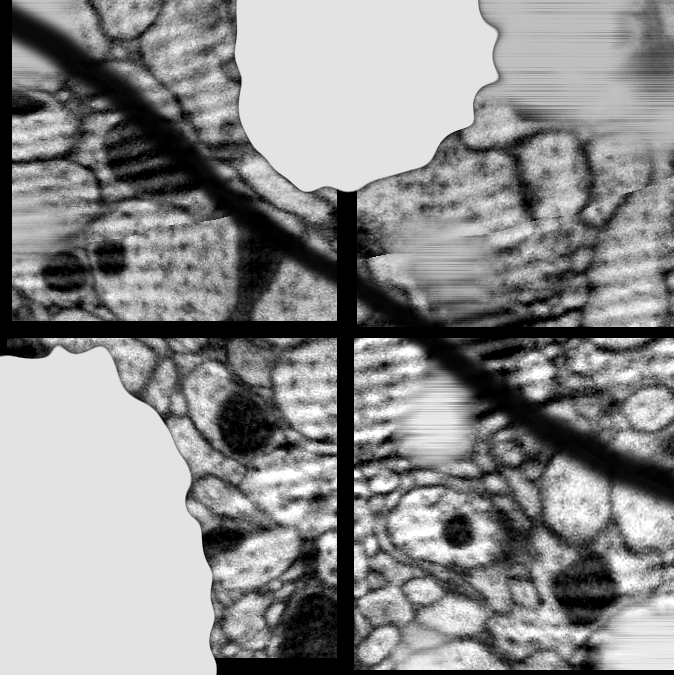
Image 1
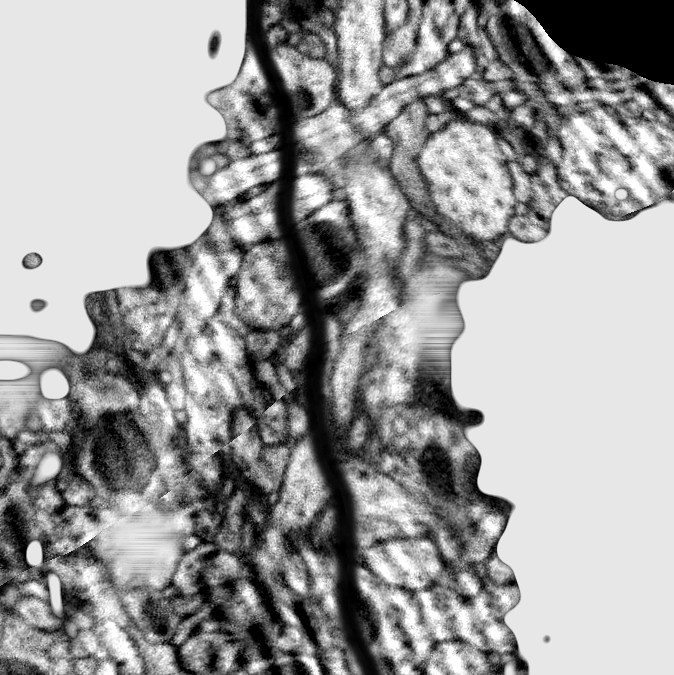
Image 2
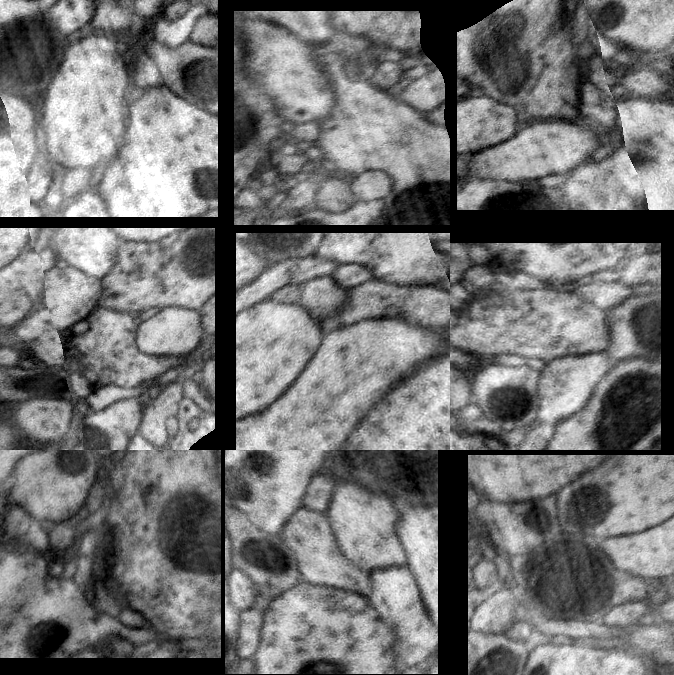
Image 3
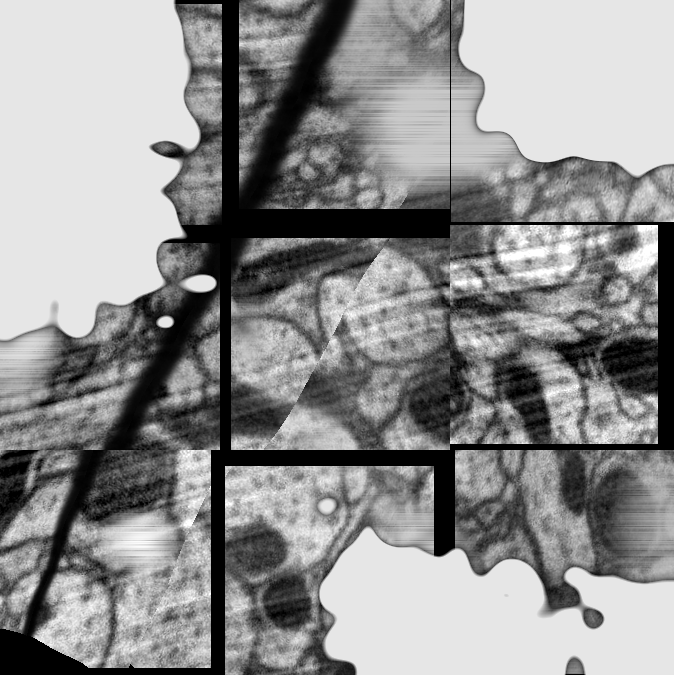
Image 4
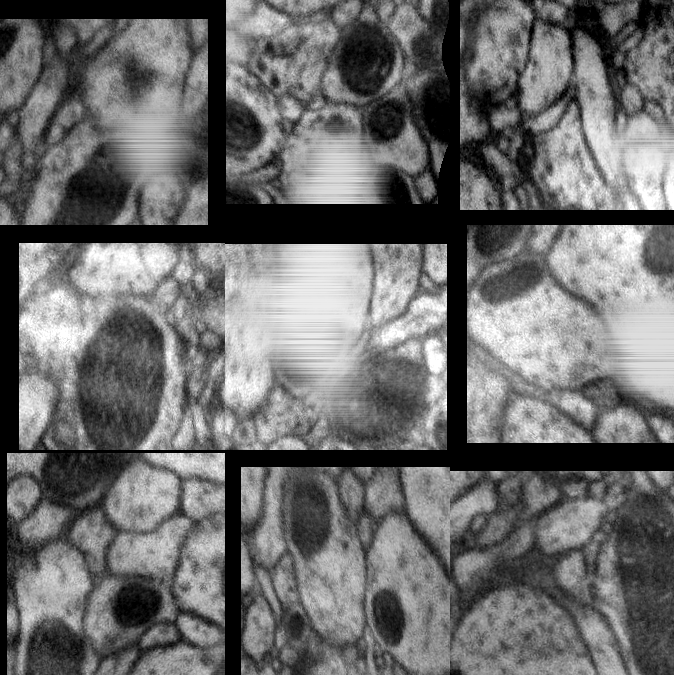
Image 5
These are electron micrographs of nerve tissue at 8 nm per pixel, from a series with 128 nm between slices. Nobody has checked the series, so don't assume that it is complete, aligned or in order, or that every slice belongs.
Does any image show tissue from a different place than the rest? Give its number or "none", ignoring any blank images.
2

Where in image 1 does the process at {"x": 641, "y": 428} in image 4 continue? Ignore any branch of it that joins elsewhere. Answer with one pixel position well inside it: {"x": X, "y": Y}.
{"x": 244, "y": 622}

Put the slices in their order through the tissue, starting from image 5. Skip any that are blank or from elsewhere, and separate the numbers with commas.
5, 3, 1, 4

